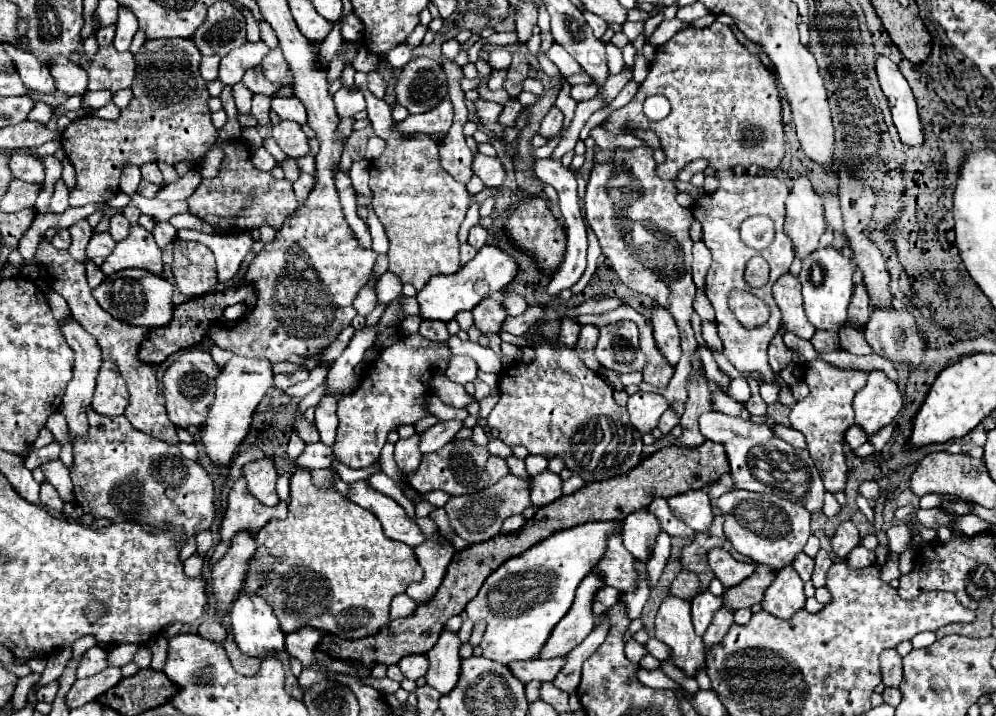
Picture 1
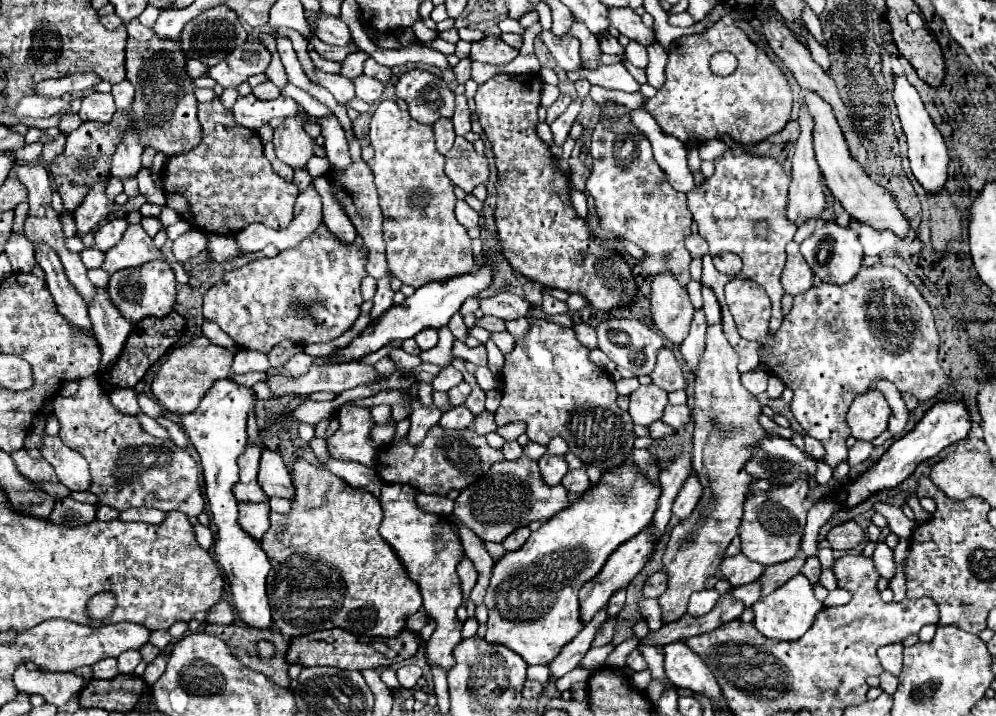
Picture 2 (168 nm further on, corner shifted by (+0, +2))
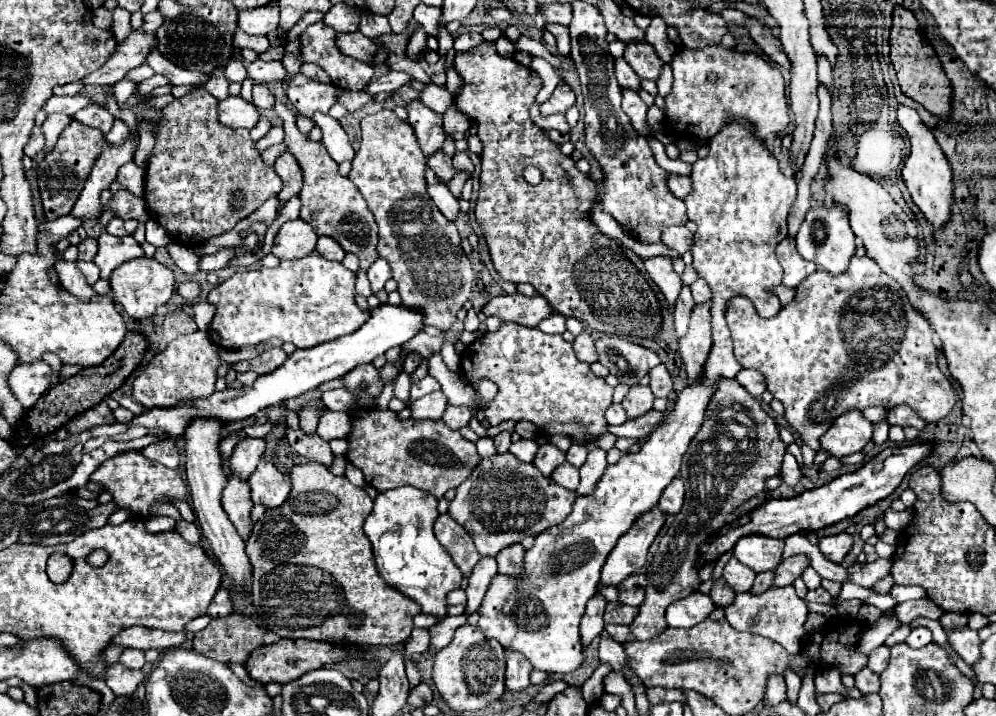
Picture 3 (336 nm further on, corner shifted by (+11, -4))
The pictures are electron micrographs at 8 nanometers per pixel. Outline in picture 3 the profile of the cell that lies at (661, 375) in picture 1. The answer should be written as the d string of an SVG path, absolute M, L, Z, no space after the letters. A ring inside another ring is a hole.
M664 364L652 368L652 372L650 372L650 388L652 388L654 396L662 396L662 398L666 398L672 392L672 378L670 378Z

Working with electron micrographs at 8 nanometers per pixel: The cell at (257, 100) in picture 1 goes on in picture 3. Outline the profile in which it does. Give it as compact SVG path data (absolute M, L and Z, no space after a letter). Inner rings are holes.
M254 84L252 96L254 96L254 106L258 106L258 108L272 108L274 102L276 102L274 94L262 84Z

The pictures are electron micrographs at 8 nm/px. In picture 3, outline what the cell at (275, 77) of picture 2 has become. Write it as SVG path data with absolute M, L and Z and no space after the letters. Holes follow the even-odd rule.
M276 102L274 110L282 118L282 126L286 130L284 142L288 144L288 150L296 156L304 176L304 186L300 192L300 200L302 200L300 218L306 220L318 236L330 236L346 252L356 254L360 258L360 268L368 270L378 258L378 252L376 252L378 236L376 236L376 220L368 210L366 200L362 198L360 190L356 188L356 184L352 184L350 178L338 174L338 164L332 160L326 146L322 142L310 140L304 132L298 130L296 116L284 104Z

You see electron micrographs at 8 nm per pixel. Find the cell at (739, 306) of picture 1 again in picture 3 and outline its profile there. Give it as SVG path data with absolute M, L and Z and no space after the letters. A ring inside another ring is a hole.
M852 256L850 266L840 276L816 270L796 290L794 302L768 320L760 318L746 298L736 296L728 304L726 320L732 330L736 360L742 368L756 368L766 376L768 390L784 404L784 416L804 444L820 450L820 436L830 428L832 420L848 410L864 410L866 406L890 410L898 404L908 404L928 422L936 422L952 410L958 398L950 380L938 368L938 350L930 324L912 308L900 284L888 278L872 258Z

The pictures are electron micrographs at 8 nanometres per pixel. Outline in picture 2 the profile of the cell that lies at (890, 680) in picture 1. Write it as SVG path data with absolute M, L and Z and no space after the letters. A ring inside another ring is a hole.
M887 644L877 650L877 656L885 672L899 676L899 670L903 666L903 644Z

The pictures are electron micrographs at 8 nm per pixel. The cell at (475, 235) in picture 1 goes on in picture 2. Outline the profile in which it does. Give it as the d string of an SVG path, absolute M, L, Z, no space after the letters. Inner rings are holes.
M463 200L457 202L457 206L455 206L455 216L457 216L457 220L459 220L465 228L479 228L479 214L477 214L473 208L469 208Z

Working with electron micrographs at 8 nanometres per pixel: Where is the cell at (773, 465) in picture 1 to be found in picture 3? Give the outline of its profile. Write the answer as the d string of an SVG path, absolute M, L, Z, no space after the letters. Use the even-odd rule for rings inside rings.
M650 410L650 412L644 414L644 416L626 420L622 426L609 425L608 432L614 434L614 436L626 436L626 438L642 440L642 438L646 438L646 436L648 436L648 434L662 422L662 418L664 418L662 412L658 412L658 410Z

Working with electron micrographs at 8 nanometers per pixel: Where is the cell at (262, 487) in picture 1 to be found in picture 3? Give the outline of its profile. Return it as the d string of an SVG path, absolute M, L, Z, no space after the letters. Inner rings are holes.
M260 460L258 468L248 476L252 504L262 504L266 508L282 506L290 494L290 478L286 478L272 462Z

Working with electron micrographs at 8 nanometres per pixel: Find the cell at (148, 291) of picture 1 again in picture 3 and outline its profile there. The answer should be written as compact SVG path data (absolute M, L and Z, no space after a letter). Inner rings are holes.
M142 256L136 260L128 260L128 264L122 264L120 268L116 268L110 276L110 286L112 286L112 298L118 304L118 308L126 312L130 318L142 320L142 318L150 318L158 306L170 300L176 282L170 268L166 268L154 258Z

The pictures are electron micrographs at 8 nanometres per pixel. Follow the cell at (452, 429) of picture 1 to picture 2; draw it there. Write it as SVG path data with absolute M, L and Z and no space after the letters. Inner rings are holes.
M461 404L461 406L449 410L447 414L443 414L443 418L439 420L439 426L443 426L443 428L469 428L471 422L473 422L471 410L465 404Z

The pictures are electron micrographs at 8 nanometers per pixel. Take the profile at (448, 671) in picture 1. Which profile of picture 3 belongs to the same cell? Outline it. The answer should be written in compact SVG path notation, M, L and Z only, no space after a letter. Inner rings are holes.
M412 486L382 492L374 500L374 510L364 522L364 532L372 542L380 576L390 586L416 600L422 606L422 612L442 620L446 616L446 594L460 588L462 572L432 532L434 520L438 518L436 504L438 500L432 494Z

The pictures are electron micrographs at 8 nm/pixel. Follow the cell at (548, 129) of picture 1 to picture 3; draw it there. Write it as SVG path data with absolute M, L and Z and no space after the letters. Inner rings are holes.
M560 82L560 84L556 86L554 94L550 96L550 100L546 100L546 102L540 106L540 112L542 112L544 116L554 114L554 112L566 112L574 102L576 102L576 98L574 98L572 88L570 88L566 82Z

